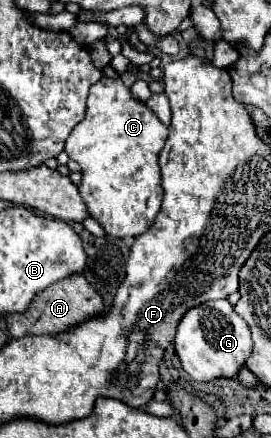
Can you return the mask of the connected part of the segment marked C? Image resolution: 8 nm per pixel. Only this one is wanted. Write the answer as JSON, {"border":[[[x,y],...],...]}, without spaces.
{"border":[[[102,77],[90,87],[86,117],[80,121],[70,137],[66,139],[64,151],[82,167],[82,183],[78,185],[80,195],[90,211],[90,215],[104,227],[108,237],[136,237],[144,233],[156,219],[164,191],[160,191],[160,165],[158,155],[168,139],[168,127],[164,127],[158,117],[142,103],[136,101],[130,89],[120,79]]]}

